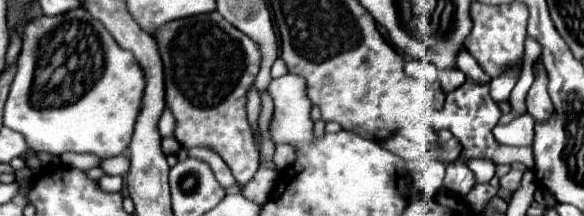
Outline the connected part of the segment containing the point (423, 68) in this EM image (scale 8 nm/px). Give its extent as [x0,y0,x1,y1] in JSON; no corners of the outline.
[405,60,435,80]

